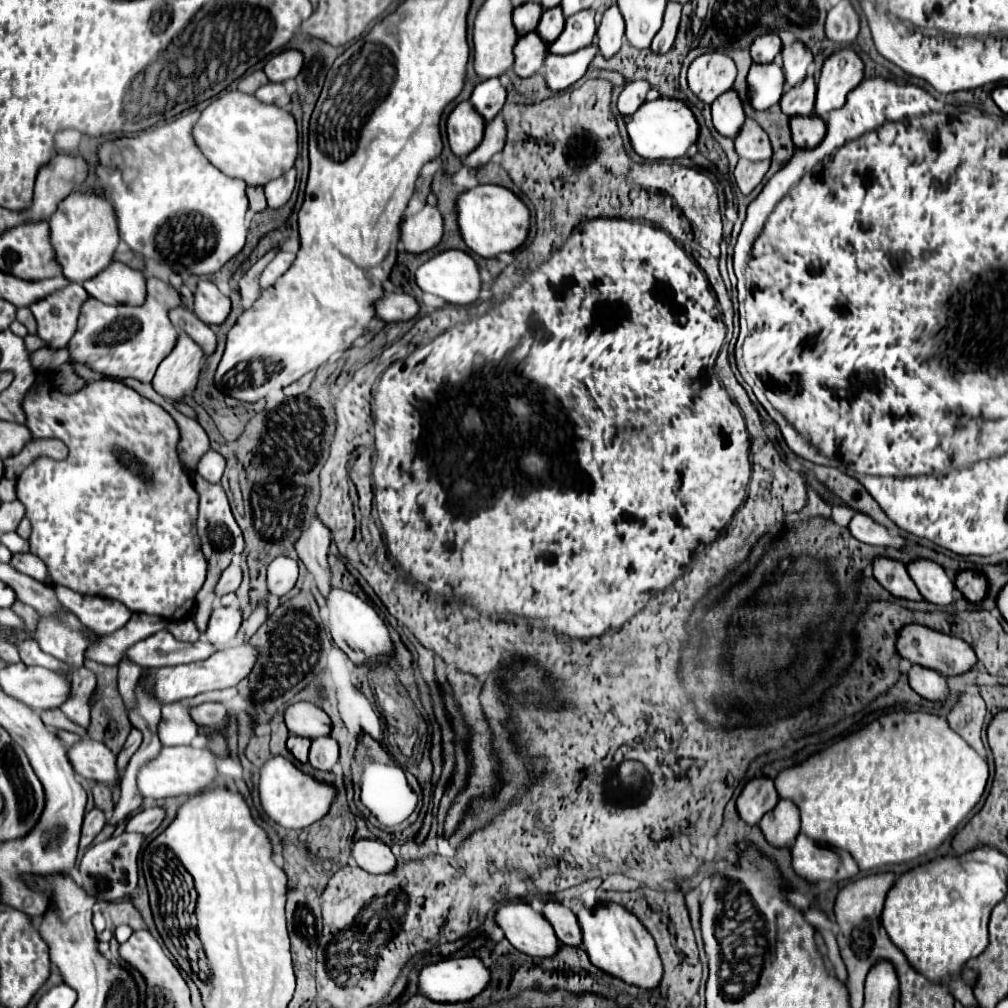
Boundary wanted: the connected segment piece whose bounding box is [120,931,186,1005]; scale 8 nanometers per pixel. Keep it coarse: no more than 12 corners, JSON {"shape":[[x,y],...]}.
{"shape":[[134,931],[120,955],[146,977],[146,999],[156,989],[186,985],[150,931]]}

